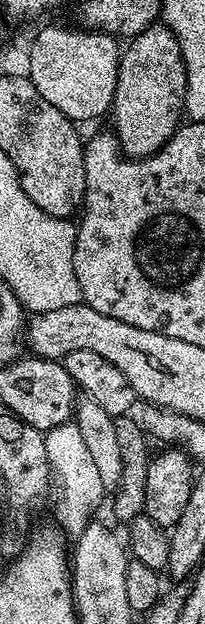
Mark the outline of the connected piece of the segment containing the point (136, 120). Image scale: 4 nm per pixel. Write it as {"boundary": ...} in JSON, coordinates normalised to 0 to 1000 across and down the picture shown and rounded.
{"boundary":[[[766,37],[639,61],[585,87],[576,133],[556,146],[537,189],[541,212],[585,224],[585,237],[649,255],[761,245],[888,199],[898,147],[917,138],[907,107],[868,63],[820,42]]]}

